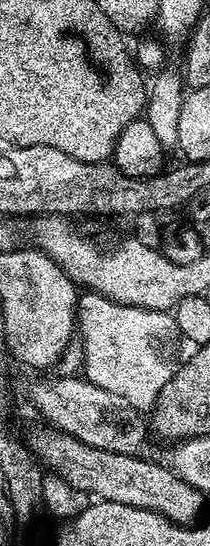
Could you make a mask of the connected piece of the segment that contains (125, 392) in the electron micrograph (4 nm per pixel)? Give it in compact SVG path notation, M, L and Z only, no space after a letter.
M86 291L78 298L76 325L78 337L82 339L82 373L86 380L116 395L138 412L151 410L174 370L154 350L156 336L166 337L177 330L173 314L167 310L122 305L99 293Z

